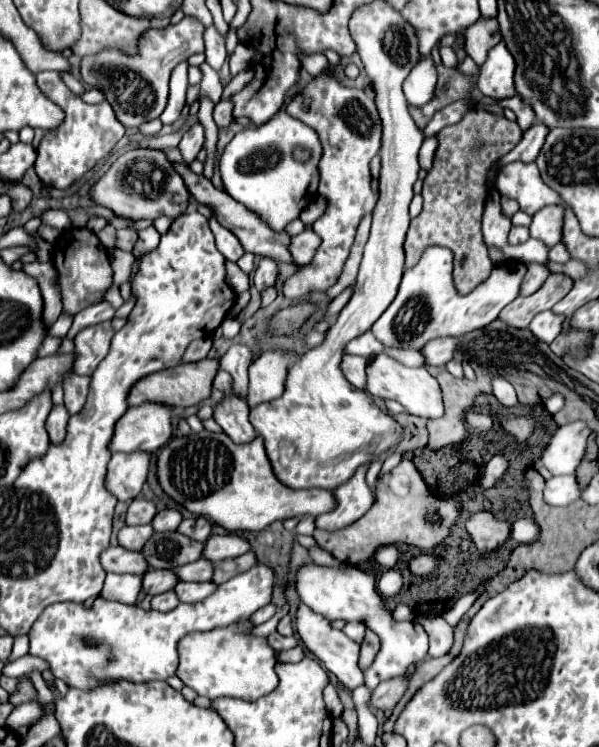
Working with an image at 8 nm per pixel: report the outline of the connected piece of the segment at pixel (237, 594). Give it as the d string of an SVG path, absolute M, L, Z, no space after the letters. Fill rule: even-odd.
M257 564L217 586L217 590L197 604L179 604L171 612L155 612L133 608L121 602L97 598L91 608L71 602L49 606L31 628L29 654L45 658L55 678L63 678L69 686L89 690L101 686L103 678L123 678L129 682L167 680L179 664L177 644L191 632L207 632L235 622L245 622L253 612L271 602L273 570ZM87 638L101 640L99 648L85 646Z

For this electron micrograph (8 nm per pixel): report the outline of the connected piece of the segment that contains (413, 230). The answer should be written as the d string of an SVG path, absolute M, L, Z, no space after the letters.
M469 110L457 124L445 126L435 134L437 150L433 168L423 180L423 210L417 218L411 218L409 232L403 244L405 268L419 262L419 254L427 246L447 246L455 254L455 288L461 294L469 294L485 276L491 274L493 262L487 246L481 238L481 214L485 208L485 174L495 160L515 148L523 130L517 122L507 120L485 110Z

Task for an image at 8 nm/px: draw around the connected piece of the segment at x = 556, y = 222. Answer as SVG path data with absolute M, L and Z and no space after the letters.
M545 206L537 214L533 214L533 222L529 226L531 238L545 242L547 246L555 246L561 242L563 230L563 208L561 206Z

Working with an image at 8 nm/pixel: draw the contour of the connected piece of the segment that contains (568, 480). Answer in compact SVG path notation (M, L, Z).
M553 476L545 482L543 490L543 502L549 506L567 506L573 500L579 500L579 486L575 482L575 476Z

